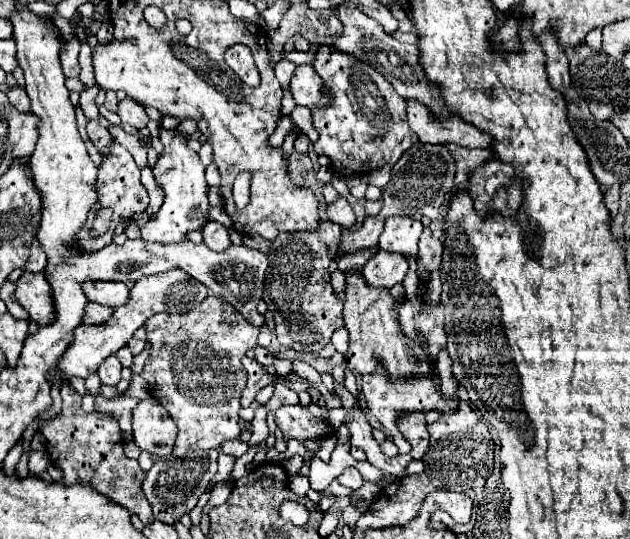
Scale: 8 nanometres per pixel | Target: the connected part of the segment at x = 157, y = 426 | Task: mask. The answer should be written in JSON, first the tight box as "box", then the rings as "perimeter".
{"box":[132,397,178,459],"perimeter":[[[150,397],[146,401],[140,401],[132,415],[134,443],[142,451],[152,453],[154,457],[160,459],[172,457],[178,427],[172,421],[172,417],[164,411],[164,407],[154,397]]]}

